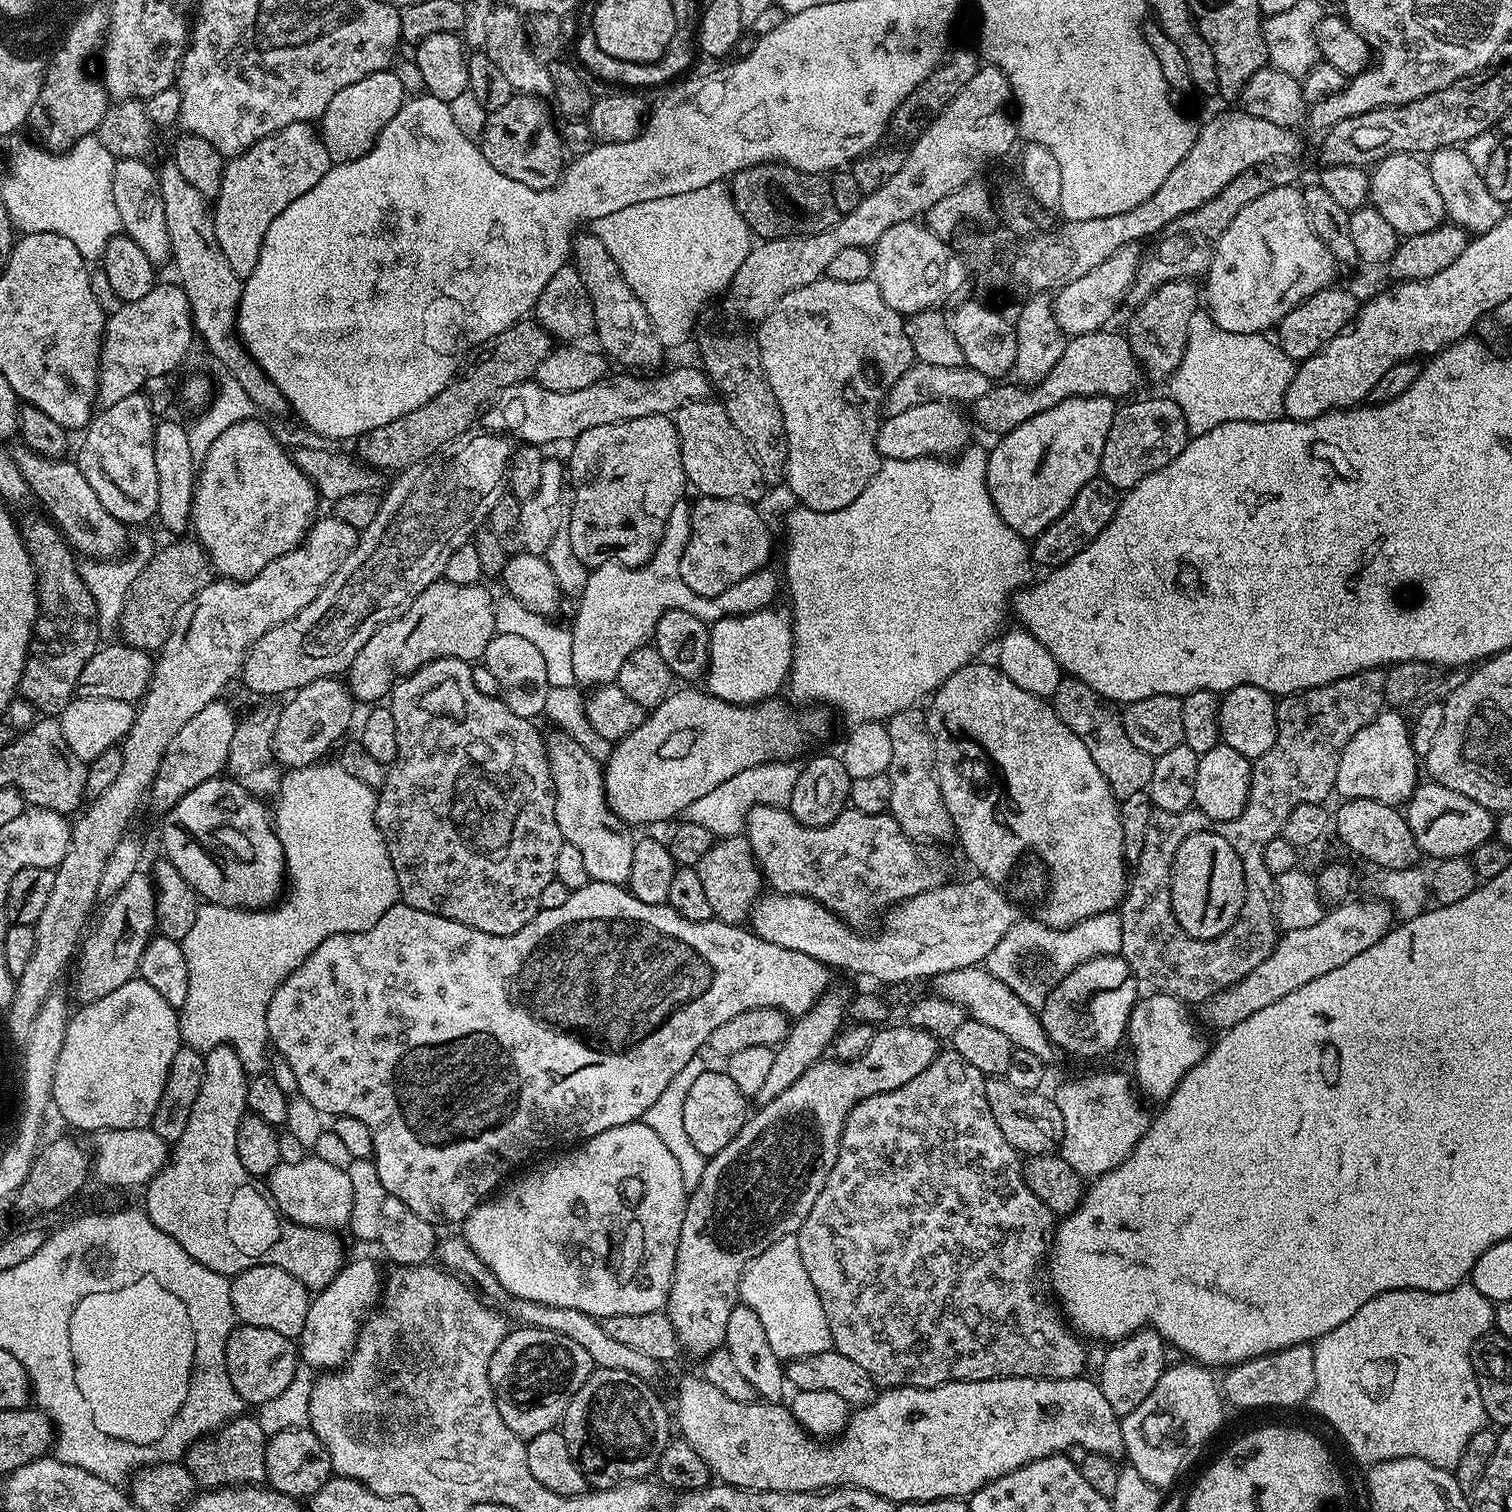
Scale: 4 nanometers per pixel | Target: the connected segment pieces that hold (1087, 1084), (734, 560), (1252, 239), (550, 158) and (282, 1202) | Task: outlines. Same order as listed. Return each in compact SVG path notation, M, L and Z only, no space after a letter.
M1100 1072L1097 1076L1088 1076L1085 1080L1076 1080L1073 1084L1064 1084L1054 1092L1056 1104L1062 1114L1064 1127L1063 1158L1082 1178L1095 1178L1114 1170L1132 1154L1134 1146L1148 1130L1150 1116L1136 1105L1137 1093L1134 1084L1120 1072Z
M700 496L697 504L691 505L692 533L686 542L682 568L685 573L712 572L716 580L731 582L741 580L754 574L759 568L769 567L768 559L772 556L772 532L768 529L766 521L760 517L755 503L747 500L731 500L730 498L714 498L713 496Z
M1296 186L1270 190L1270 194L1262 194L1262 198L1254 198L1254 202L1242 206L1216 244L1214 258L1206 273L1206 311L1222 330L1258 336L1267 333L1267 328L1275 329L1280 320L1290 314L1290 310L1297 308L1306 298L1318 294L1318 290L1333 287L1337 283L1336 271L1338 265L1334 254L1326 250L1322 238L1318 238L1310 226L1303 191Z
M514 94L506 106L487 113L478 143L486 162L494 170L502 170L506 178L530 186L530 190L553 188L566 167L566 153L561 144L561 129L552 125L553 113L538 96Z
M315 1154L305 1155L301 1162L282 1163L266 1177L266 1191L275 1207L286 1210L288 1219L307 1228L340 1230L351 1219L354 1191L350 1174Z

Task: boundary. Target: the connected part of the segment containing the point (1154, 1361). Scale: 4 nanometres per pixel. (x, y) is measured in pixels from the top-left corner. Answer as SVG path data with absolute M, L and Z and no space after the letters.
M1149 1326L1132 1332L1124 1340L1117 1340L1112 1348L1100 1360L1100 1376L1098 1383L1102 1394L1106 1394L1106 1402L1110 1402L1114 1414L1123 1417L1130 1410L1138 1410L1142 1402L1146 1402L1146 1394L1158 1386L1158 1378L1162 1378L1166 1367L1164 1348L1166 1341L1155 1328Z

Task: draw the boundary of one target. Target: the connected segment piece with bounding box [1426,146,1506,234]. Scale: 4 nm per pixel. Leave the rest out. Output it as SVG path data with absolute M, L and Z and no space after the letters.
M1463 147L1443 148L1431 153L1427 157L1426 163L1430 170L1430 178L1434 178L1434 187L1438 189L1438 194L1442 194L1444 203L1444 213L1451 223L1465 228L1469 234L1479 234L1489 232L1492 228L1502 222L1506 214L1506 206L1486 190L1481 169L1472 160Z

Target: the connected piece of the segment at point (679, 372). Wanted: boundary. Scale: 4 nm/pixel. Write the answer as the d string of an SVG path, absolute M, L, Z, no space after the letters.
M703 367L676 368L665 376L652 376L647 380L644 374L609 375L594 382L584 390L570 393L555 393L537 384L535 379L502 390L496 399L484 409L482 424L489 433L511 438L516 442L545 446L555 440L571 442L577 440L586 430L594 426L610 426L614 422L626 422L630 418L647 416L672 416L682 406L695 400L706 400L713 395L712 381Z

